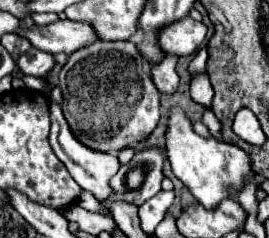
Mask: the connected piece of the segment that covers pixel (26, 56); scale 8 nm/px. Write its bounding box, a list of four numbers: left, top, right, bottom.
[17,47,55,77]

